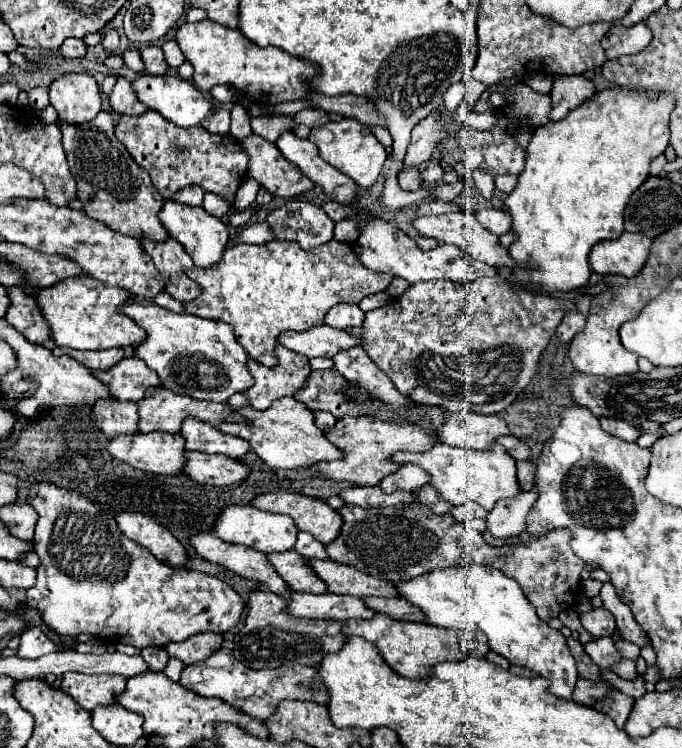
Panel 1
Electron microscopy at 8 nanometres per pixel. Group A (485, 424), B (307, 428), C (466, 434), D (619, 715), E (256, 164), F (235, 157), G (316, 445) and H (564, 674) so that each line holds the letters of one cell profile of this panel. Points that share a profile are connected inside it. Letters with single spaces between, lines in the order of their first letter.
A C
B G
D
E
F
H

